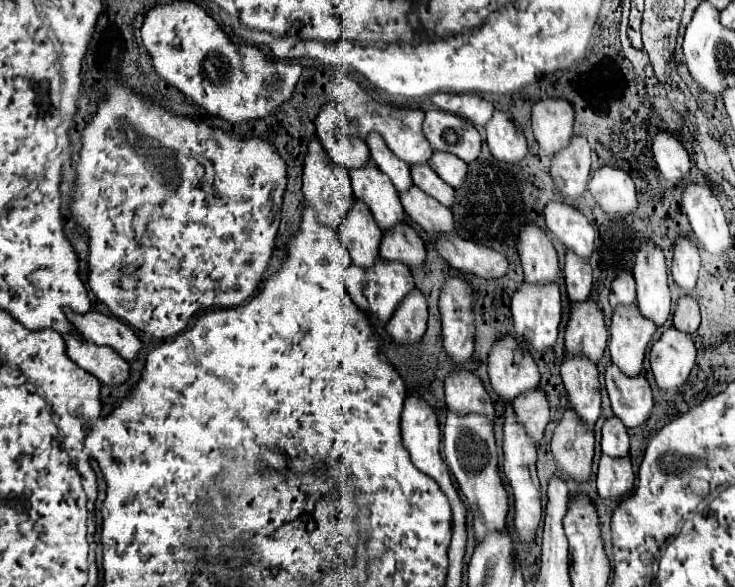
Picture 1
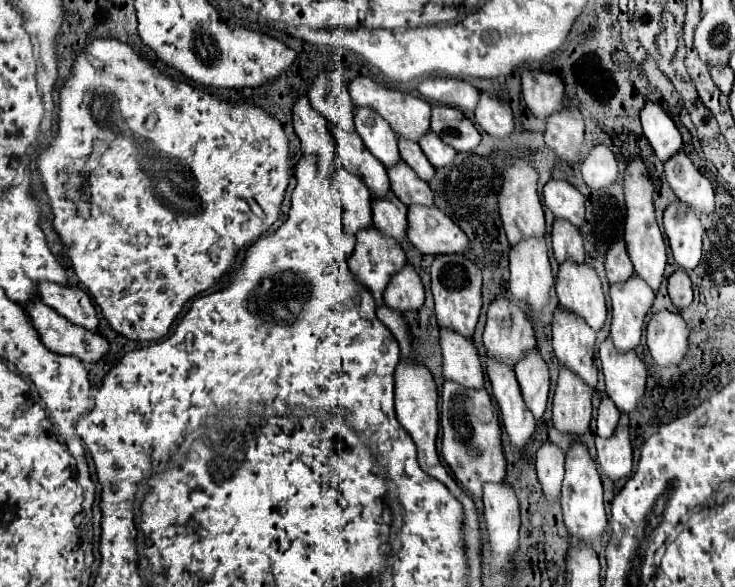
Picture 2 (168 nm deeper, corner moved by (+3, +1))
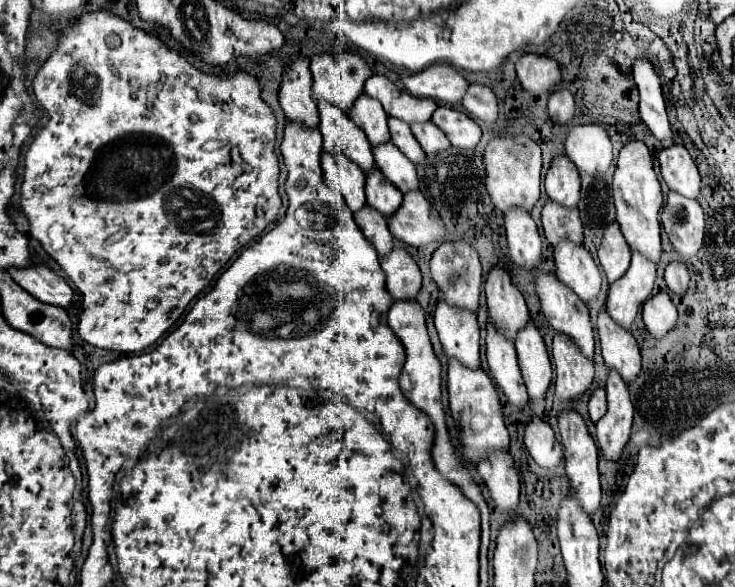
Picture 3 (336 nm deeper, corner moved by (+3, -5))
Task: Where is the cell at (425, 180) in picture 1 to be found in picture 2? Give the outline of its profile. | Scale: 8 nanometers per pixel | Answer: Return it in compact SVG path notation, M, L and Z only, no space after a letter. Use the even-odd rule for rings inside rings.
M402 140L398 142L400 146L400 156L402 160L418 174L418 178L422 178L424 182L430 182L434 178L434 166L428 162L428 158L424 156L424 152L420 150L418 144L414 142L408 142L408 140Z

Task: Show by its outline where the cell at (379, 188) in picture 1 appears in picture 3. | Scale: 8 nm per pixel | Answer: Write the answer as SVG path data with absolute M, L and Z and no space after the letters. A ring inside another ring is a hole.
M316 100L316 104L320 112L318 128L324 138L324 150L342 152L364 172L374 168L370 142L366 142L366 134L362 134L362 130L350 122L348 114L338 110L338 106L330 106L330 102Z

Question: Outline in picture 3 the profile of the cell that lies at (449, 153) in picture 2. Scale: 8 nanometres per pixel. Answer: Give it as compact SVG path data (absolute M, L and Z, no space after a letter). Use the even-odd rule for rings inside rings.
M416 122L412 126L412 134L426 154L450 148L450 140L446 138L446 134L442 134L442 130L438 130L438 126L434 126L434 122L424 122L424 124Z

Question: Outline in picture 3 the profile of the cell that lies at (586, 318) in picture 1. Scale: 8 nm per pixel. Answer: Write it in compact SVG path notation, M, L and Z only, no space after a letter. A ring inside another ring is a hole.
M560 242L554 246L556 260L556 276L560 282L570 286L582 302L590 302L596 298L600 290L600 270L584 246L574 246L574 242Z

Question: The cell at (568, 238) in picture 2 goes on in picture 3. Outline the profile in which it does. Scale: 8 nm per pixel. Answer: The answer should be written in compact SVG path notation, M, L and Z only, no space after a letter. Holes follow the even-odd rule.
M548 200L542 208L542 228L550 244L558 244L562 238L582 242L582 222L578 208L566 210L566 206L558 206L558 202Z

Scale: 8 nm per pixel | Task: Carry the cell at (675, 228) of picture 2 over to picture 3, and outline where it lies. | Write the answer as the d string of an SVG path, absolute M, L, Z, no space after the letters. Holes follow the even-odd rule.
M670 192L660 220L676 252L690 258L700 250L704 240L704 212L698 200Z

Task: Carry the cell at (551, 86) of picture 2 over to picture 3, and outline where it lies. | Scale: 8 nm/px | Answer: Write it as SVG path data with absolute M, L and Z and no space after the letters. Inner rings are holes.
M522 54L516 62L522 88L534 96L550 94L560 84L560 66L556 60L542 54Z

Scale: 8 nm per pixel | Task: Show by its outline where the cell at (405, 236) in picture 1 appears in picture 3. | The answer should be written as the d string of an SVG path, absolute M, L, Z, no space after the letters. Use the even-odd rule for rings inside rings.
M374 168L366 174L366 202L388 218L402 204L402 192L390 184L378 168Z

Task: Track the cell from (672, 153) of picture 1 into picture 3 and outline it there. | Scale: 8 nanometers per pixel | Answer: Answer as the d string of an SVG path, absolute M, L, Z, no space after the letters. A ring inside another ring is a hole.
M638 56L632 62L632 74L634 82L640 90L640 118L650 128L650 132L660 140L660 144L666 148L674 144L672 130L666 116L664 96L662 96L662 84L658 70L648 58Z

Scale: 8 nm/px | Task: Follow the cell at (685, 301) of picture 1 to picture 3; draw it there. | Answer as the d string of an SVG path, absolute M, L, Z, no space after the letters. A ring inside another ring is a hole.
M670 262L670 264L666 266L666 274L664 274L664 278L666 278L668 288L670 288L672 292L676 292L676 294L686 292L688 282L690 282L688 268L686 268L686 264L682 264L682 262Z

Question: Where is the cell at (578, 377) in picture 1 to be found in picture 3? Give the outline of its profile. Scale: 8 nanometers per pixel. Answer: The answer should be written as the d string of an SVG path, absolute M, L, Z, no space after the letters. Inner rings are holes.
M536 272L536 292L546 320L556 332L568 334L586 358L594 358L594 334L586 304L554 278L554 272Z

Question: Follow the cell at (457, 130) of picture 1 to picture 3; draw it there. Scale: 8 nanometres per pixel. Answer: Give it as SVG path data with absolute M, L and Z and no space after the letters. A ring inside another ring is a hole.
M438 106L432 114L432 122L446 132L448 140L456 148L474 148L482 136L480 126L472 118L448 106Z

